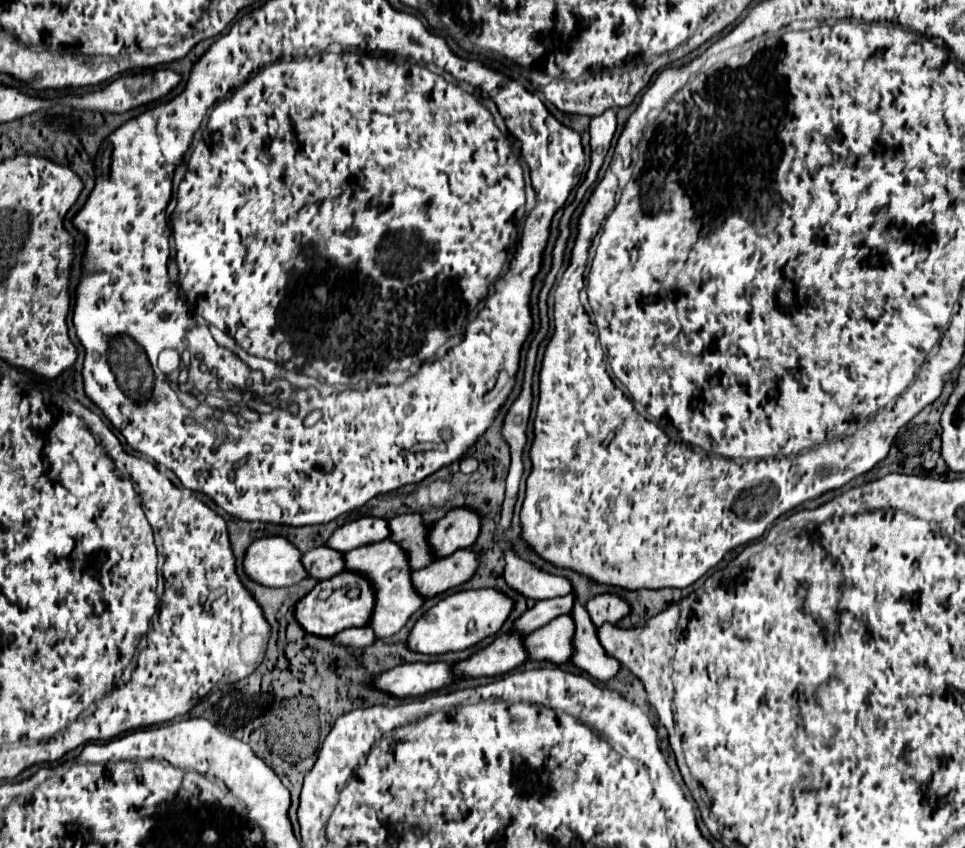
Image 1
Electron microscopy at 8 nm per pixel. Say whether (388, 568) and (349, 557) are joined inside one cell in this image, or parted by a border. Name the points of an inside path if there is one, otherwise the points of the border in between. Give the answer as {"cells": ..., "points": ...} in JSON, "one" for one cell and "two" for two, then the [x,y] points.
{"cells":"one","points":[[372,558]]}

